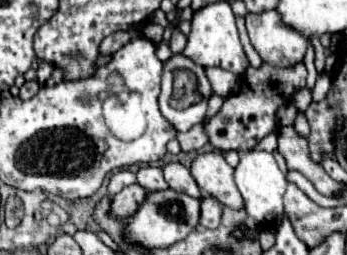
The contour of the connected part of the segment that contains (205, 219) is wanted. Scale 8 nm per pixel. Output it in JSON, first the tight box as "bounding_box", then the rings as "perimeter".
{"bounding_box":[201,194,223,228],"perimeter":[[[205,194],[201,200],[201,224],[205,228],[217,228],[221,224],[223,206],[217,202],[217,198]]]}

